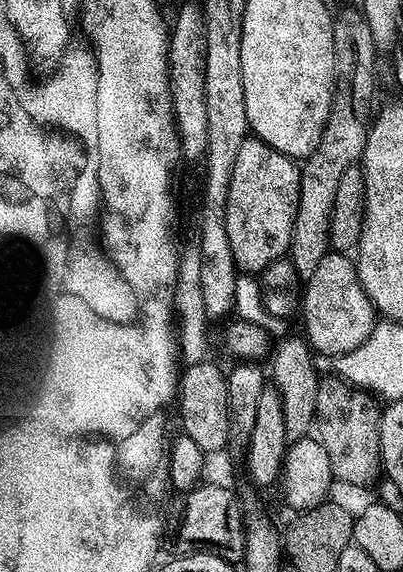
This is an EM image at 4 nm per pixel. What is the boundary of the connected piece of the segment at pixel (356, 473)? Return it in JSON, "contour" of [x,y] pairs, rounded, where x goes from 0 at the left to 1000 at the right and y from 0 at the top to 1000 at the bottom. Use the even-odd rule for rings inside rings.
{"contour":[[[806,661],[784,680],[784,719],[777,753],[797,778],[806,778],[806,792],[816,792],[821,829],[834,839],[864,844],[871,851],[911,851],[950,823],[950,794],[945,792],[945,764],[940,762],[940,733],[945,705],[923,685],[873,677],[859,663]]]}

